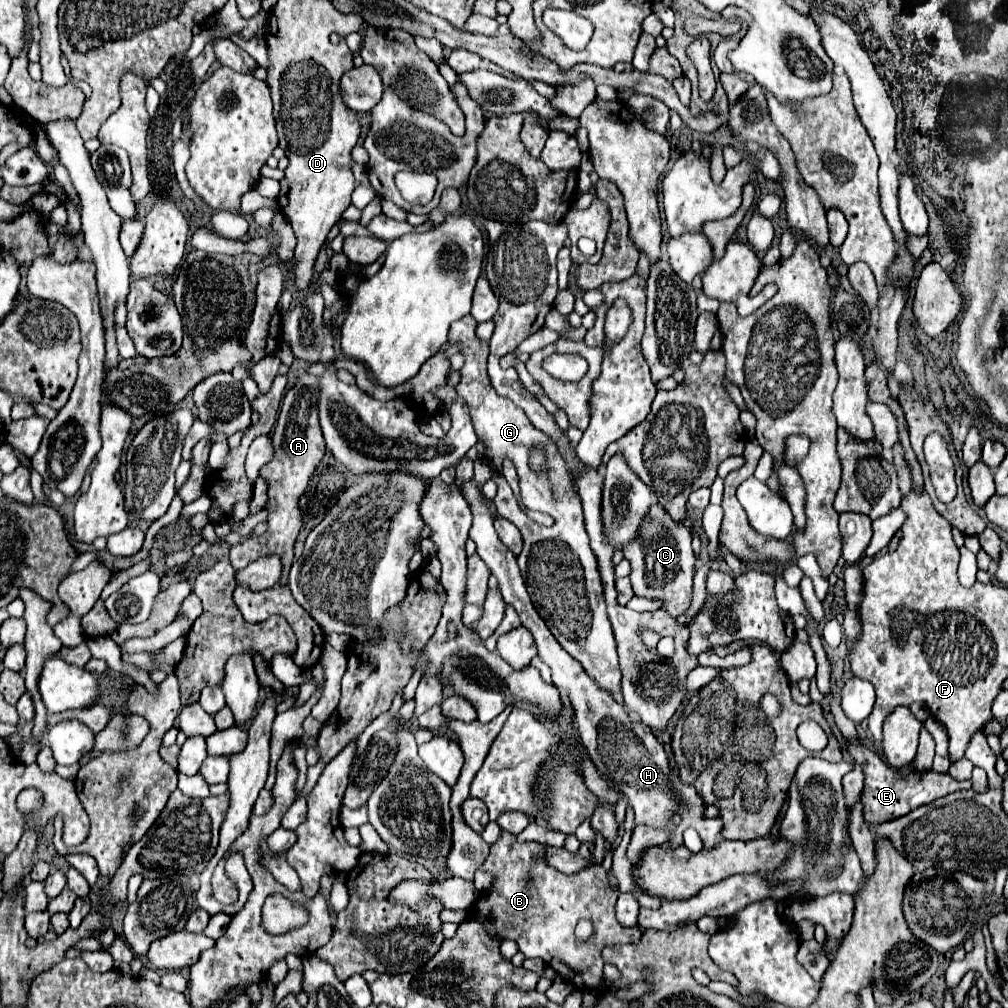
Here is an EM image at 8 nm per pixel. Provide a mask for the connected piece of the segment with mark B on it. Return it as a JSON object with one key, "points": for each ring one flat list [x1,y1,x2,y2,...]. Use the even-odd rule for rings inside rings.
{"points":[[503,832,501,838,491,846,491,852,487,856,487,862,483,862,483,870,493,874,493,886,483,892,483,896,475,902,473,914,477,922,481,922,489,936,495,940,515,940,519,950,527,958,541,958,547,966,551,966,559,976,567,978,569,982,575,984,579,990,591,990,603,980,603,960,601,960,601,950,607,944,637,944,641,938,639,926,625,928,617,922,615,918,615,902,619,896,619,890,611,888,607,882,607,872,601,866,589,866,583,868,575,874,561,874,559,870,551,868,545,864,543,858,543,844,537,842,523,842,519,844,513,834],[579,920,591,920,595,934,587,942,575,940,575,924]]}

